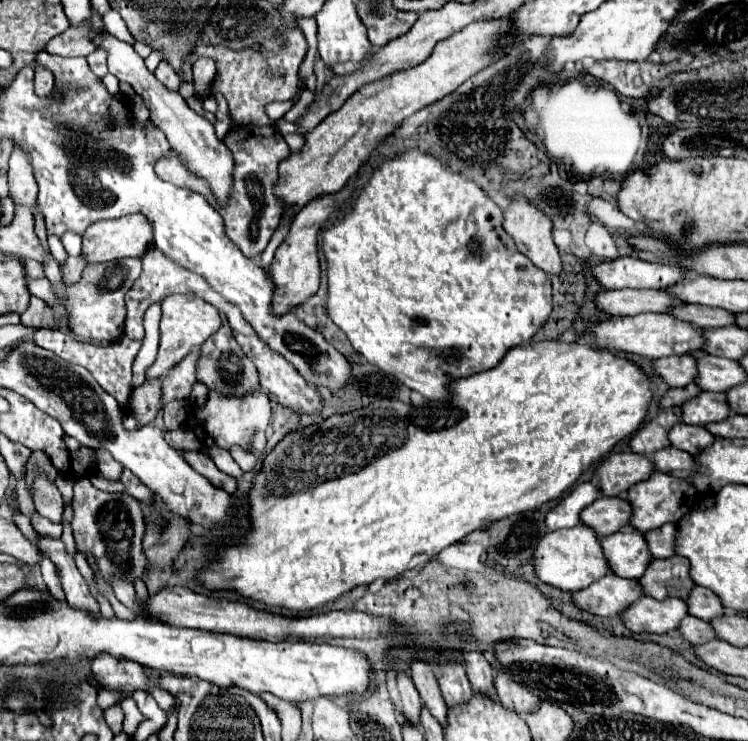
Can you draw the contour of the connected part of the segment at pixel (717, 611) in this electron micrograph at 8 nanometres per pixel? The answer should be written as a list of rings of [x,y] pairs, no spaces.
[[[694,586],[692,594],[688,598],[688,612],[690,612],[690,616],[698,616],[706,622],[712,622],[714,618],[724,616],[724,604],[712,590]]]

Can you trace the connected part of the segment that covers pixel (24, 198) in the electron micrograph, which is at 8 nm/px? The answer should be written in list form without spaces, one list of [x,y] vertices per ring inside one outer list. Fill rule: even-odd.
[[[14,148],[10,156],[8,186],[10,186],[10,198],[16,206],[34,208],[38,186],[32,176],[32,168],[28,168],[28,160],[24,160],[24,152],[20,152],[20,148]]]

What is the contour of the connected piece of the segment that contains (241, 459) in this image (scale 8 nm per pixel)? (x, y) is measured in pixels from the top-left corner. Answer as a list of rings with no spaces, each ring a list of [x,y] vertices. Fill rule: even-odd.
[[[234,448],[234,450],[230,450],[230,454],[232,454],[232,458],[238,462],[238,466],[242,468],[242,470],[248,470],[248,472],[256,472],[256,468],[258,468],[258,458],[254,456],[254,454],[248,454],[248,452],[244,452],[242,448]]]

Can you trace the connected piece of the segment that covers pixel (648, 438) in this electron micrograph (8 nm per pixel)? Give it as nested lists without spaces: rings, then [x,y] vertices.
[[[668,408],[668,410],[660,412],[656,418],[652,418],[650,422],[646,422],[644,428],[640,428],[636,432],[636,436],[630,440],[632,452],[652,456],[658,450],[668,448],[670,446],[668,432],[672,430],[672,424],[682,422],[682,412],[680,410],[682,408]]]

